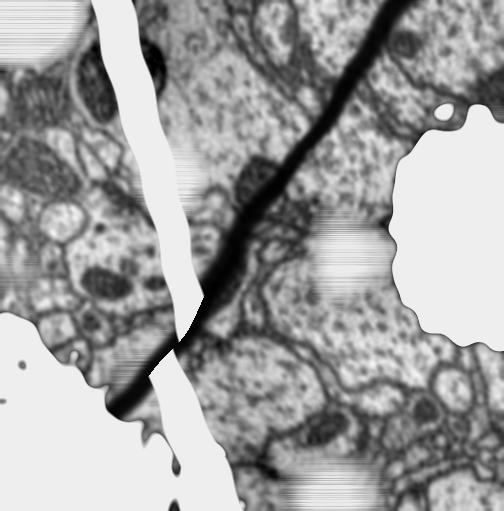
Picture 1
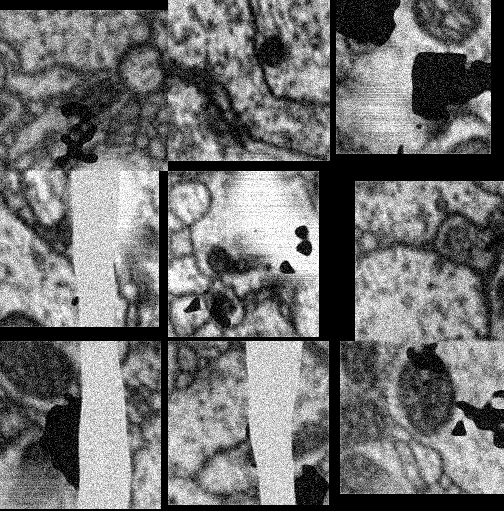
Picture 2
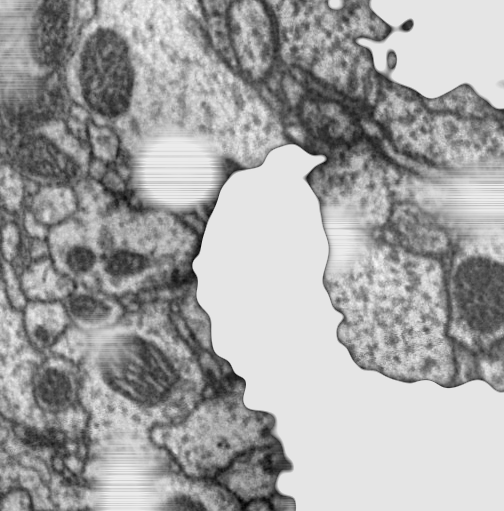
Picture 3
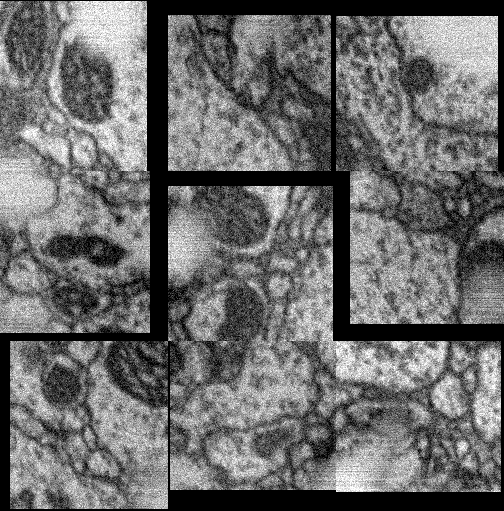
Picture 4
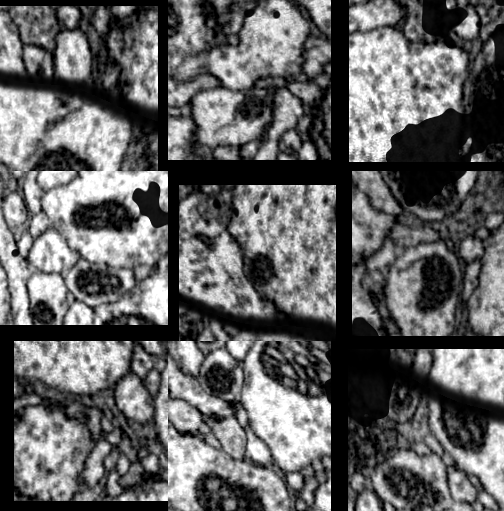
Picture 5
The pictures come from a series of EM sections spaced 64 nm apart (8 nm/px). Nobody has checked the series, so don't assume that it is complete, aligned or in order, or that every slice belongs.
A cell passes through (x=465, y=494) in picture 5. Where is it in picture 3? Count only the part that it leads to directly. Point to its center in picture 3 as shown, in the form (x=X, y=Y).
(x=104, y=144)

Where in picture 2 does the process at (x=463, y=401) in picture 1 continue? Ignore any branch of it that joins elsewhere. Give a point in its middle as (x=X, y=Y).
(x=143, y=70)

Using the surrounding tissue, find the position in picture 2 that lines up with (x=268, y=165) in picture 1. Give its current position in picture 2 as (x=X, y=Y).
(x=25, y=315)

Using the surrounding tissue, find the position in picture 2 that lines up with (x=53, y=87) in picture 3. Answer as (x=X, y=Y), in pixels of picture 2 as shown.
(x=374, y=412)

